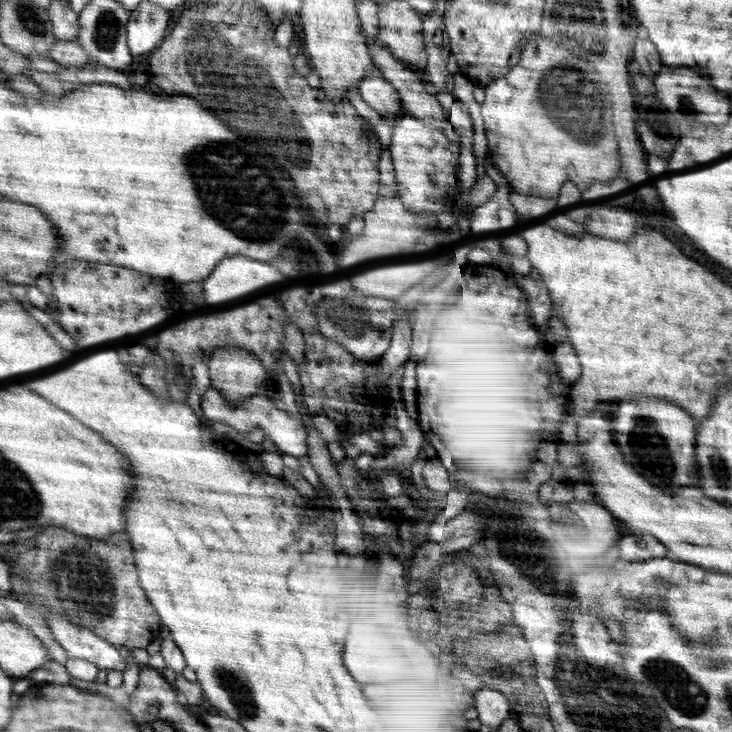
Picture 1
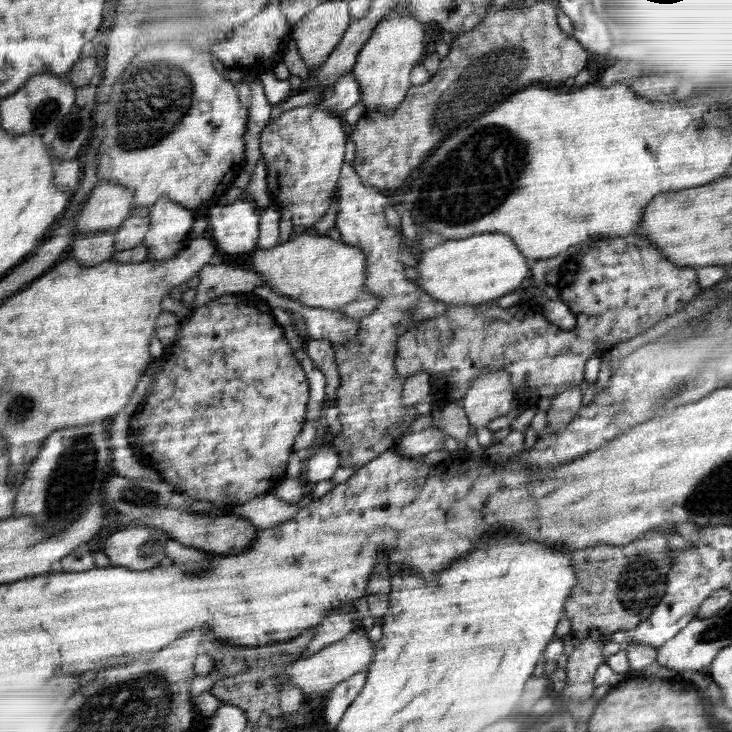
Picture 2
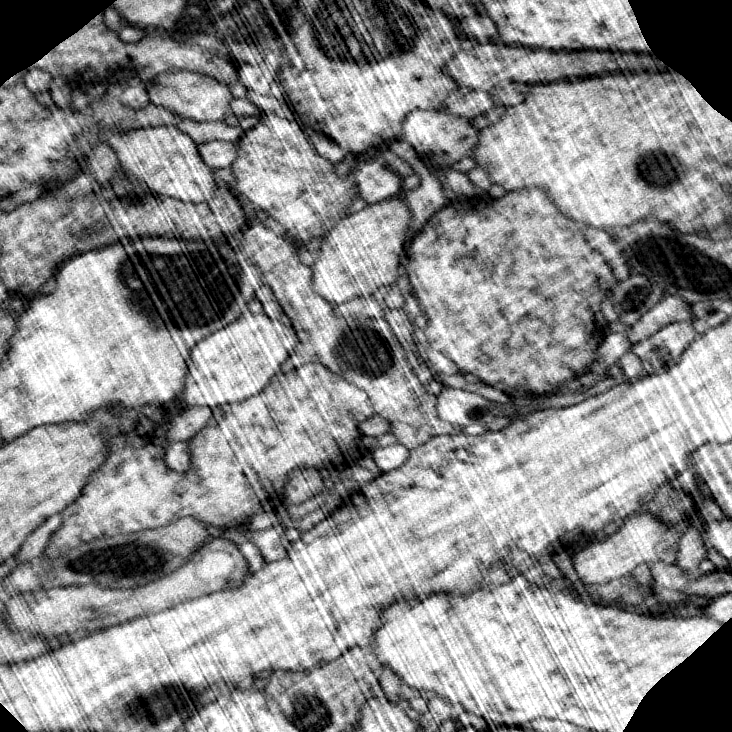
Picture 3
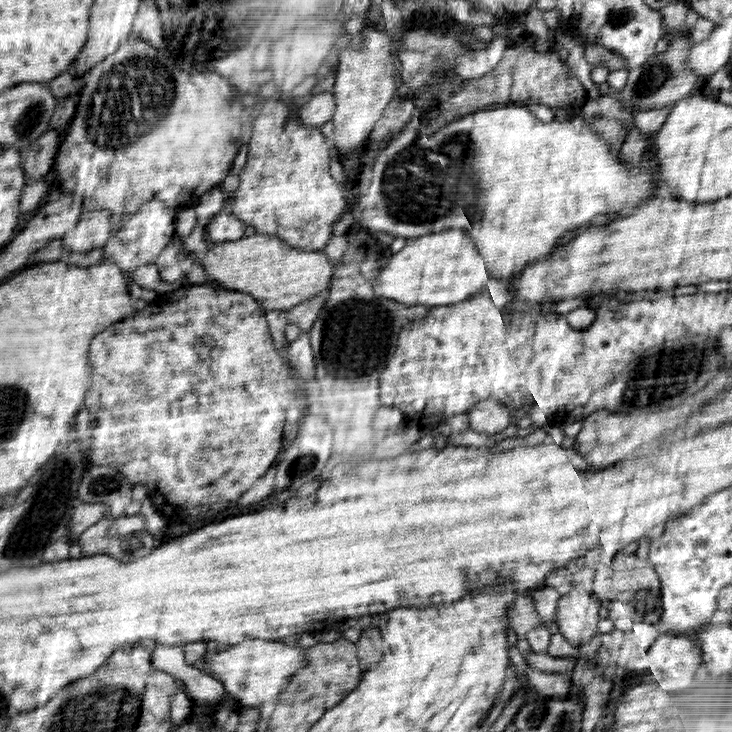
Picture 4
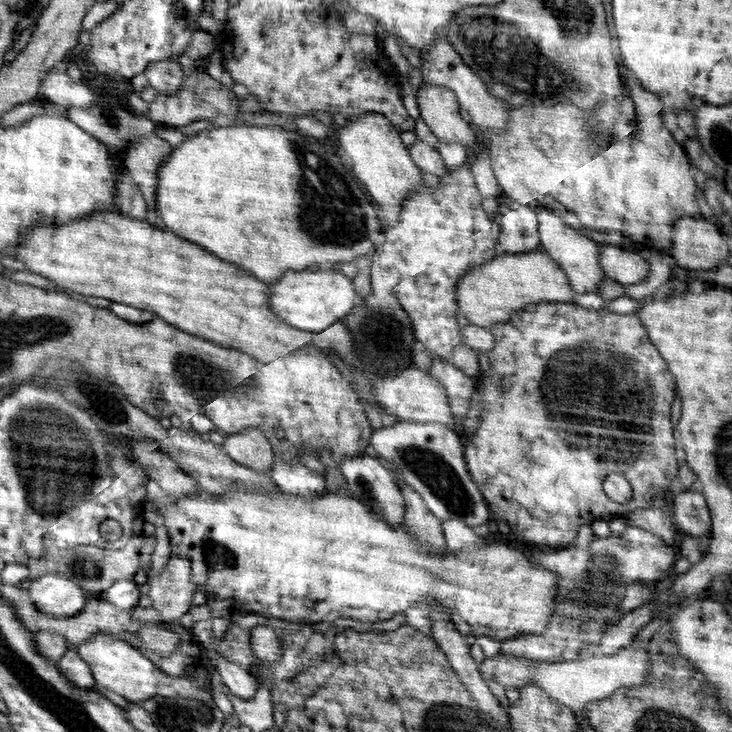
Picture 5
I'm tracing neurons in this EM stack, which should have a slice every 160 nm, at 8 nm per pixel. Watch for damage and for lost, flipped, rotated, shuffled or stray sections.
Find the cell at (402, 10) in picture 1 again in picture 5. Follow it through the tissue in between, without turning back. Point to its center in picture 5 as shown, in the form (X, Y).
(439, 109)

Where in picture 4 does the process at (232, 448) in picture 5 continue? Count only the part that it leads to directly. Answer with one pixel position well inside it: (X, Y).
(488, 418)

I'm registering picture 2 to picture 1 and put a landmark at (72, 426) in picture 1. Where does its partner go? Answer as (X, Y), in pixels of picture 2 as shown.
(653, 433)

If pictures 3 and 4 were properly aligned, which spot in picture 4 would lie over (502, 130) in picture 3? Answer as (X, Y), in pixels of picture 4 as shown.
(102, 268)

